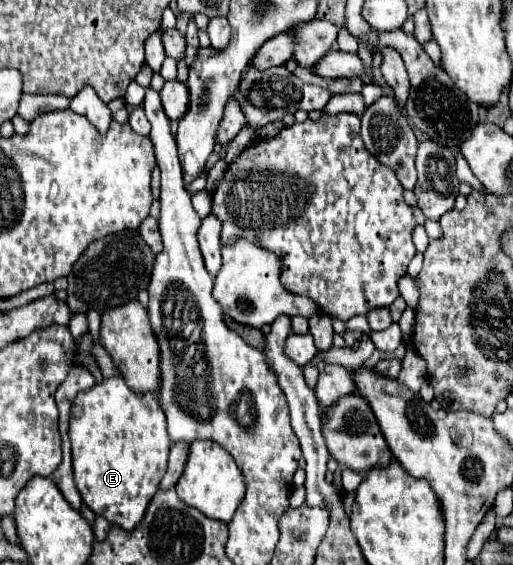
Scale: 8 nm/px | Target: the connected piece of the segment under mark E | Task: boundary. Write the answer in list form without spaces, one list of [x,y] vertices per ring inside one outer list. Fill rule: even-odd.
[[[121,375],[103,379],[95,383],[91,389],[81,391],[71,407],[71,427],[69,437],[73,445],[73,471],[75,471],[75,487],[81,493],[83,503],[95,513],[105,517],[109,523],[123,527],[125,531],[135,529],[135,525],[143,519],[145,509],[153,495],[159,489],[159,483],[167,471],[169,459],[169,435],[167,435],[167,419],[157,401],[157,395],[135,395],[127,387]]]

